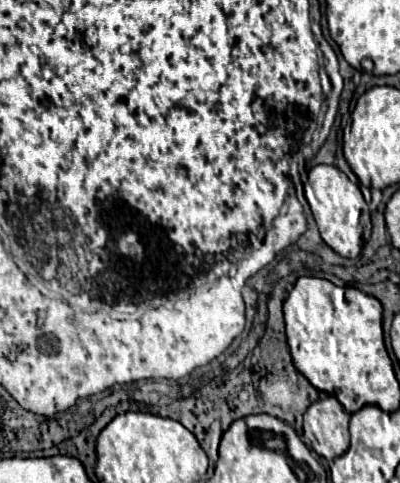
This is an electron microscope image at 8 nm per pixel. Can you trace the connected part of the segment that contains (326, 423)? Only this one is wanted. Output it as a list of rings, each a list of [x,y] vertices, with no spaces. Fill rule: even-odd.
[[[335,395],[321,397],[303,415],[304,443],[327,461],[343,455],[350,445],[350,417]]]

